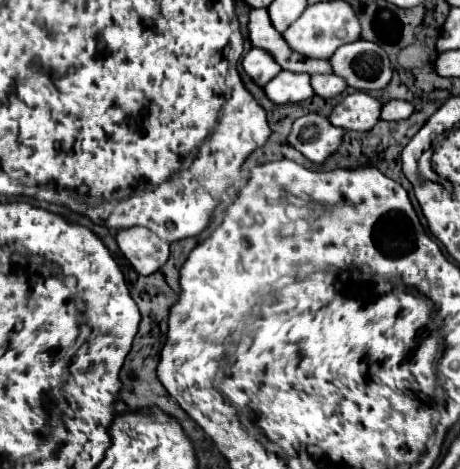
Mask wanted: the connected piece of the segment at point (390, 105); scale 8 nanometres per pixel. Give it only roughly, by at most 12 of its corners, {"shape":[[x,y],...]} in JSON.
{"shape":[[404,99],[384,103],[380,119],[400,121],[414,113]]}

